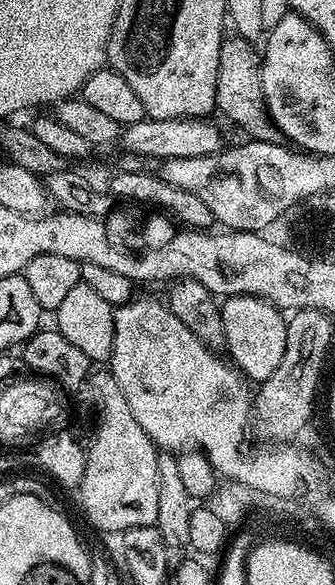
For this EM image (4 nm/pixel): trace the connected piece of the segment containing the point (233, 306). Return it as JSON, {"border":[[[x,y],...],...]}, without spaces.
{"border":[[[231,295],[221,300],[220,306],[226,338],[225,354],[247,380],[262,384],[276,373],[276,365],[280,365],[280,357],[284,357],[287,316],[267,299],[255,295]]]}

